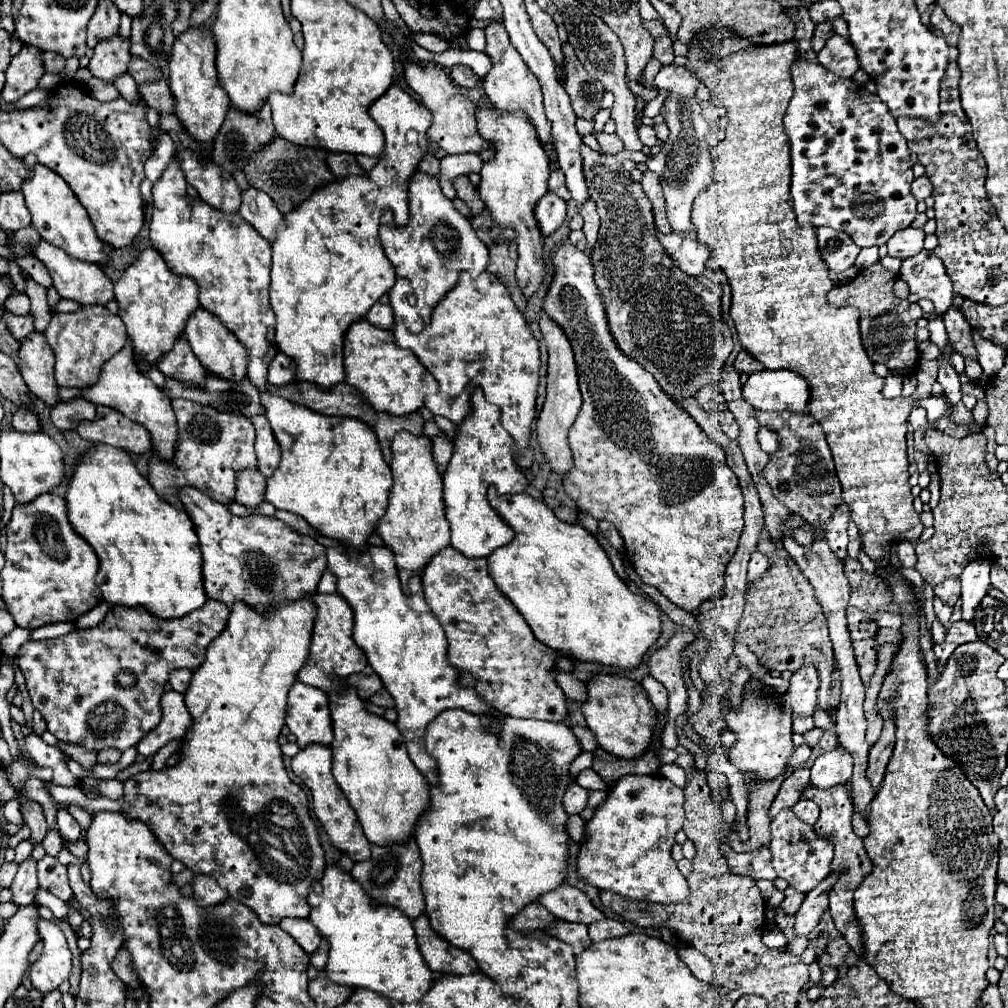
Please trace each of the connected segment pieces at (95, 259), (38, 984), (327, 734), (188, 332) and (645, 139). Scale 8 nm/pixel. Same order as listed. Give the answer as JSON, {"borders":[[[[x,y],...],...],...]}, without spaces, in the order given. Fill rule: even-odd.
{"borders":[[[[44,165],[32,167],[32,177],[24,179],[22,193],[26,199],[26,207],[32,213],[32,225],[38,229],[40,237],[44,241],[50,241],[52,245],[64,249],[68,255],[76,259],[86,259],[92,263],[106,263],[106,253],[102,253],[102,241],[96,237],[94,225],[86,213],[86,209],[80,205],[72,189],[60,175]]],[[[42,919],[38,923],[38,933],[44,941],[44,951],[40,959],[32,963],[30,979],[38,991],[46,993],[48,989],[56,989],[62,981],[68,979],[72,969],[72,953],[64,933],[56,923]]],[[[296,681],[288,693],[286,725],[304,749],[310,743],[332,743],[332,719],[328,695],[322,689]]],[[[198,307],[186,321],[184,337],[188,339],[192,351],[196,353],[196,357],[200,359],[200,363],[206,369],[212,369],[212,373],[216,373],[220,377],[228,377],[228,379],[236,379],[236,381],[240,381],[240,377],[244,377],[246,367],[248,367],[248,359],[250,359],[248,349],[244,347],[244,343],[240,343],[228,331],[228,327],[220,321],[220,317],[216,317],[214,313]]],[[[640,125],[638,127],[638,135],[640,135],[640,141],[648,147],[654,147],[658,143],[658,137],[656,137],[656,131],[654,131],[654,125]]]]}

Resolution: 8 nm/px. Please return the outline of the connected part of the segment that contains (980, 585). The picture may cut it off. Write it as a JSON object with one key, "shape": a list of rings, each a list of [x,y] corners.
{"shape":[[[977,558],[970,561],[960,575],[960,585],[962,585],[962,595],[960,595],[962,619],[972,621],[976,605],[980,605],[982,597],[990,587],[990,559]]]}

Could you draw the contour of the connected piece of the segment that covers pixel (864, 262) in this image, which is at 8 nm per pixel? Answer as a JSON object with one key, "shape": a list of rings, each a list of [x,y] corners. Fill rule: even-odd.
{"shape":[[[866,247],[860,251],[858,259],[856,259],[856,267],[858,269],[864,269],[864,267],[870,267],[872,263],[876,263],[880,257],[878,257],[878,247]]]}

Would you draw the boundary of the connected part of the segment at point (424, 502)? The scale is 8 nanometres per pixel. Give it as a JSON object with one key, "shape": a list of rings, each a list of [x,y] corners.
{"shape":[[[404,431],[394,437],[390,449],[390,469],[394,475],[394,483],[388,497],[388,509],[384,517],[376,523],[376,533],[394,551],[398,569],[404,569],[398,571],[398,577],[402,581],[402,589],[408,593],[408,577],[412,573],[420,573],[432,555],[450,545],[450,533],[444,513],[444,485],[440,477],[442,473],[438,471],[438,463],[432,455],[432,439],[426,435],[412,435]]]}

